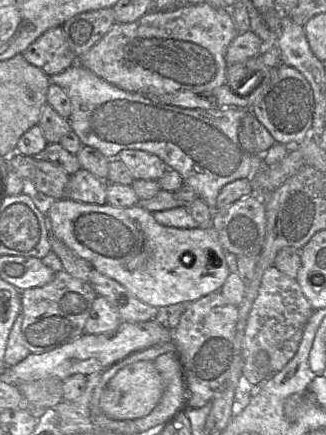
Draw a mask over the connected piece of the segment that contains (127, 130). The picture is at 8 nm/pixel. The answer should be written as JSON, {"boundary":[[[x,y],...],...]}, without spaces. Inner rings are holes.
{"boundary":[[[78,62],[72,67],[67,68],[65,71],[59,74],[52,75],[49,78],[52,84],[60,86],[70,98],[72,103],[72,113],[69,118],[69,122],[71,124],[72,131],[77,134],[83,145],[97,149],[108,159],[117,158],[120,152],[122,152],[123,150],[130,149],[142,150],[158,156],[167,165],[169,169],[177,171],[181,175],[184,185],[191,187],[197,193],[198,197],[201,198],[208,205],[208,207],[214,211],[218,194],[226,184],[238,179],[250,179],[252,175],[252,154],[244,150],[239,142],[239,126],[244,117],[247,116],[249,112],[251,112],[250,110],[240,108],[225,108],[220,110],[205,110],[200,108],[187,109],[178,106],[159,103],[148,97],[145,97],[144,95],[130,93],[119,89],[118,87],[101,79],[89,69],[81,66]]]}

